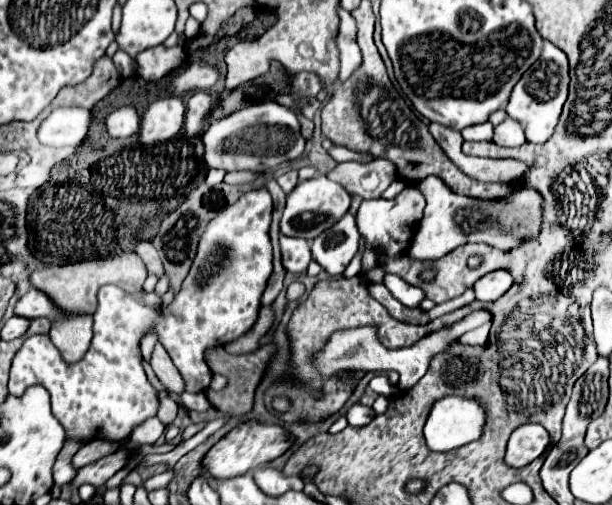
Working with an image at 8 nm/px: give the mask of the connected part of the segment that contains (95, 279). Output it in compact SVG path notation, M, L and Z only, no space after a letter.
M121 253L109 259L93 259L93 261L79 261L61 267L47 265L35 273L31 273L29 283L45 293L65 315L91 315L97 307L97 291L105 283L113 283L129 293L139 293L143 281L147 279L147 269L141 263L137 253Z

